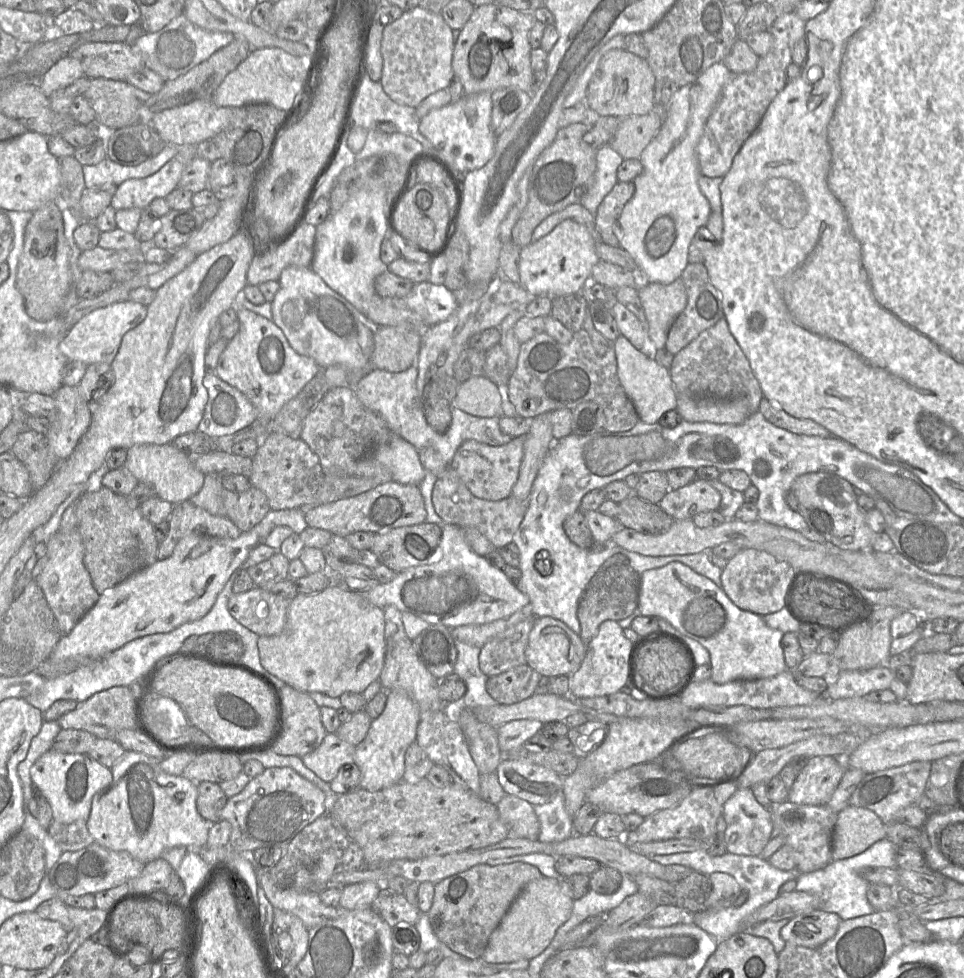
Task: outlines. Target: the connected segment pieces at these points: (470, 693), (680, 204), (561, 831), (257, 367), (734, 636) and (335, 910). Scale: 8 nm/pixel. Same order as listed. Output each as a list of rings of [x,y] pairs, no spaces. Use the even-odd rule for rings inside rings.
[[[455,640],[457,660],[454,672],[466,684],[467,690],[462,699],[462,706],[467,708],[494,706],[498,704],[487,692],[488,676],[479,667],[481,647]]]
[[[715,63],[693,83],[679,87],[666,107],[661,129],[640,155],[643,171],[633,180],[635,193],[625,204],[618,223],[621,227],[620,248],[630,254],[646,282],[669,284],[678,279],[688,264],[688,251],[693,238],[709,219],[711,205],[698,185],[699,177],[704,175],[700,173],[696,147],[723,87],[733,74],[725,64]]]
[[[563,790],[550,802],[534,807],[540,822],[538,841],[560,842],[574,834],[572,817],[566,810]]]
[[[252,311],[237,313],[239,331],[219,357],[215,374],[241,391],[252,403],[261,421],[269,422],[320,371],[309,357],[295,352],[283,331],[272,321]]]
[[[680,562],[647,570],[641,575],[638,612],[643,616],[666,620],[679,633],[702,644],[710,654],[711,680],[717,684],[769,678],[788,670],[781,645],[784,633],[770,628],[763,616],[737,607],[721,586]]]
[[[256,864],[258,884],[274,908],[297,916],[308,929],[334,919],[339,914],[339,906],[325,905],[318,892],[297,892],[277,885],[271,878],[271,868]]]

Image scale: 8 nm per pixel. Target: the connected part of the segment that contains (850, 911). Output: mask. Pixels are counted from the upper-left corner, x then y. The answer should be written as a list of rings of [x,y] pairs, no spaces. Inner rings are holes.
[[[885,837],[856,856],[832,861],[823,869],[800,874],[795,890],[814,895],[818,899],[817,909],[835,913],[842,921],[873,914],[875,909],[867,899],[869,883],[863,872],[871,868],[894,868],[897,866],[896,856],[897,847]]]

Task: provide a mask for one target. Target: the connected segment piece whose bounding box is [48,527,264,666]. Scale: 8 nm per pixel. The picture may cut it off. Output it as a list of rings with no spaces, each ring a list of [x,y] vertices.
[[[254,527],[241,532],[237,538],[219,538],[198,532],[184,536],[170,557],[156,560],[152,565],[102,593],[96,604],[72,631],[61,636],[48,659],[61,661],[70,657],[84,657],[87,663],[82,666],[85,666],[107,656],[129,641],[151,634],[170,632],[184,623],[203,617],[214,605],[227,580],[238,568],[245,565],[250,552],[259,544],[264,542],[254,531]]]

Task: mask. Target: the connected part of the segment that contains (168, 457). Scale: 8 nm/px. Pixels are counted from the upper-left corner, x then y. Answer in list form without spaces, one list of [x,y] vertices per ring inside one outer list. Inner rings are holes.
[[[172,443],[134,445],[127,449],[124,467],[138,479],[139,483],[151,483],[156,489],[156,497],[172,504],[189,500],[204,484],[204,474],[195,467],[186,453]]]

